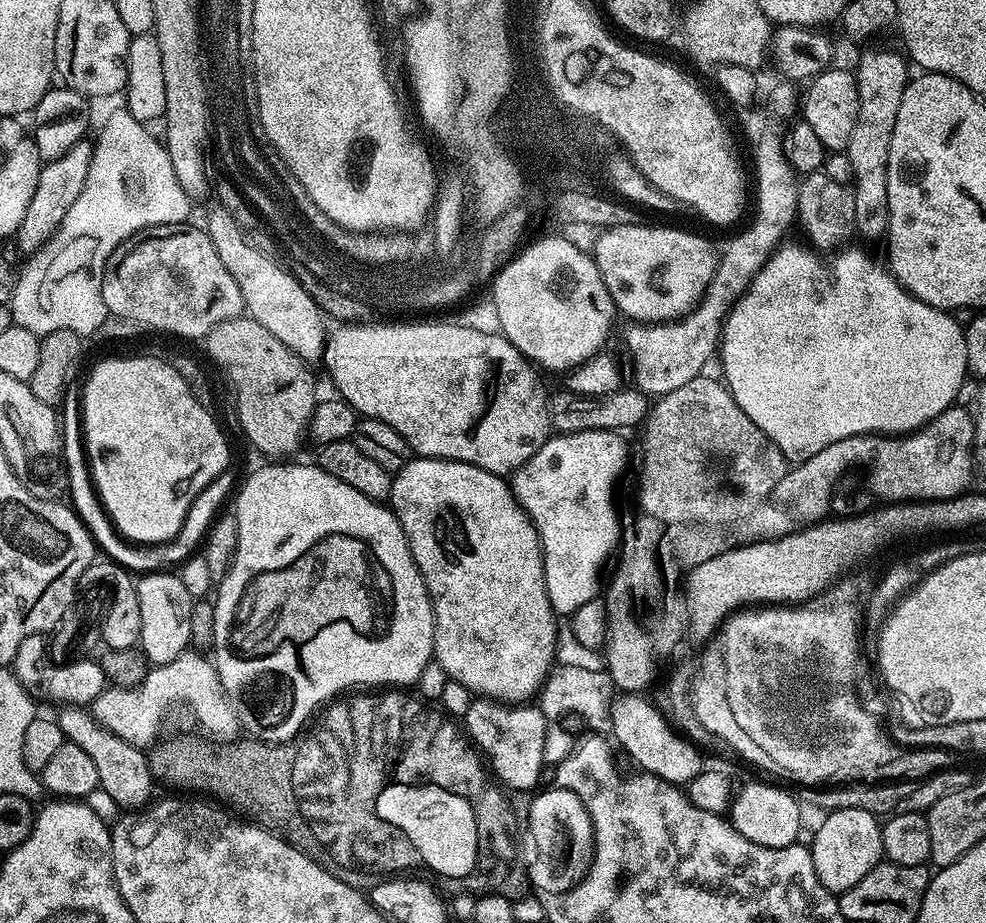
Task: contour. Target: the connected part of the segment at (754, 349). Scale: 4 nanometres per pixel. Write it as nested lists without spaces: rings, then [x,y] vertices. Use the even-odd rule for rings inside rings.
[[[781,243],[773,252],[762,266],[762,270],[758,270],[748,289],[740,296],[740,300],[728,311],[720,338],[718,360],[724,363],[724,368],[728,371],[726,383],[738,406],[746,410],[750,422],[754,422],[754,426],[758,426],[758,430],[762,430],[766,438],[770,438],[770,442],[774,442],[778,450],[782,450],[782,454],[789,462],[814,458],[818,450],[826,450],[826,446],[842,438],[873,434],[911,434],[934,418],[938,418],[938,414],[942,414],[947,408],[953,407],[954,401],[959,397],[960,389],[966,383],[969,370],[964,328],[952,317],[955,315],[951,311],[935,308],[922,302],[917,296],[911,296],[883,263],[880,265],[870,253],[863,252],[860,248],[845,247],[840,250],[845,252],[837,251],[832,265],[828,265],[815,247],[803,248],[800,244],[788,243]]]

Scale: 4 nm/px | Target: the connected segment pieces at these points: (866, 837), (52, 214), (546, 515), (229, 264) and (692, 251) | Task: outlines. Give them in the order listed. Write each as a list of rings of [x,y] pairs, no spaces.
[[[862,809],[829,811],[823,818],[825,820],[813,834],[810,843],[812,861],[822,886],[826,886],[828,892],[839,894],[862,882],[862,878],[866,878],[866,874],[870,874],[870,870],[885,859],[882,824],[873,813]]]
[[[85,138],[70,146],[62,158],[47,161],[41,167],[40,177],[36,187],[31,189],[28,205],[26,206],[26,218],[18,226],[14,243],[27,254],[35,254],[47,244],[48,240],[60,229],[60,224],[64,222],[70,206],[78,202],[78,194],[86,186],[86,174],[90,170],[90,158],[94,147],[91,139]]]
[[[588,430],[586,432],[553,435],[542,446],[542,450],[538,450],[538,454],[534,454],[534,458],[530,458],[530,462],[523,464],[510,477],[512,493],[516,495],[516,501],[522,506],[522,510],[532,520],[532,525],[536,528],[536,533],[540,539],[540,548],[544,551],[544,581],[546,582],[546,590],[550,598],[550,606],[557,617],[571,617],[572,613],[578,610],[578,606],[586,606],[586,602],[597,599],[598,593],[602,588],[602,580],[600,584],[600,571],[603,570],[604,563],[608,560],[608,555],[611,552],[613,555],[621,542],[622,530],[620,530],[620,520],[616,517],[616,504],[612,501],[612,491],[615,490],[616,479],[623,474],[624,463],[628,460],[628,448],[624,445],[622,437],[623,435],[620,432],[611,432],[610,430]]]
[[[212,208],[209,210],[206,231],[210,242],[214,242],[214,250],[218,250],[218,258],[222,258],[222,266],[226,266],[226,270],[230,270],[234,282],[238,282],[238,290],[242,290],[247,315],[262,326],[266,326],[266,330],[270,330],[270,334],[274,334],[274,338],[278,338],[278,342],[282,342],[291,352],[301,356],[306,362],[319,361],[326,343],[326,328],[324,332],[326,317],[314,302],[314,298],[310,298],[307,287],[303,283],[300,285],[282,265],[275,264],[262,249],[255,248],[244,237],[239,222],[226,209]]]
[[[643,222],[638,225],[614,225],[603,229],[599,235],[594,251],[596,265],[602,274],[602,282],[606,282],[606,290],[610,290],[610,298],[623,315],[625,312],[629,316],[629,321],[663,322],[680,319],[700,303],[706,286],[710,286],[710,278],[714,278],[717,249],[712,249],[711,242],[703,240],[696,232],[683,232],[680,228],[655,228],[649,222]]]

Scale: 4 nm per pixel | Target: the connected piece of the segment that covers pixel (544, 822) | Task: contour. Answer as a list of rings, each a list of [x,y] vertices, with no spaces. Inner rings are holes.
[[[555,786],[549,788],[531,799],[526,819],[538,860],[529,863],[529,880],[535,891],[540,890],[546,896],[560,895],[579,884],[594,854],[592,816],[585,804],[573,791]]]

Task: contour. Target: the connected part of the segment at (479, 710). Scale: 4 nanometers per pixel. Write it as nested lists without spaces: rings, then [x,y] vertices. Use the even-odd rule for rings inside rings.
[[[476,698],[462,723],[472,743],[485,752],[495,779],[501,785],[509,784],[509,789],[524,794],[529,791],[527,788],[532,788],[539,782],[540,771],[546,768],[543,747],[550,731],[550,720],[539,707],[515,706],[515,703],[501,702],[499,699]]]

